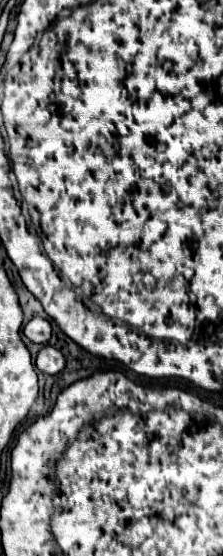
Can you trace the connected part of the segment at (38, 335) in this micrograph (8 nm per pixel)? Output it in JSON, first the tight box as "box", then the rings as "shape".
{"box":[24,317,52,345],"shape":[[[34,317],[32,321],[26,323],[24,327],[24,335],[32,341],[32,343],[40,343],[40,345],[46,345],[48,339],[50,339],[50,333],[52,333],[52,327],[46,319],[42,317]]]}

